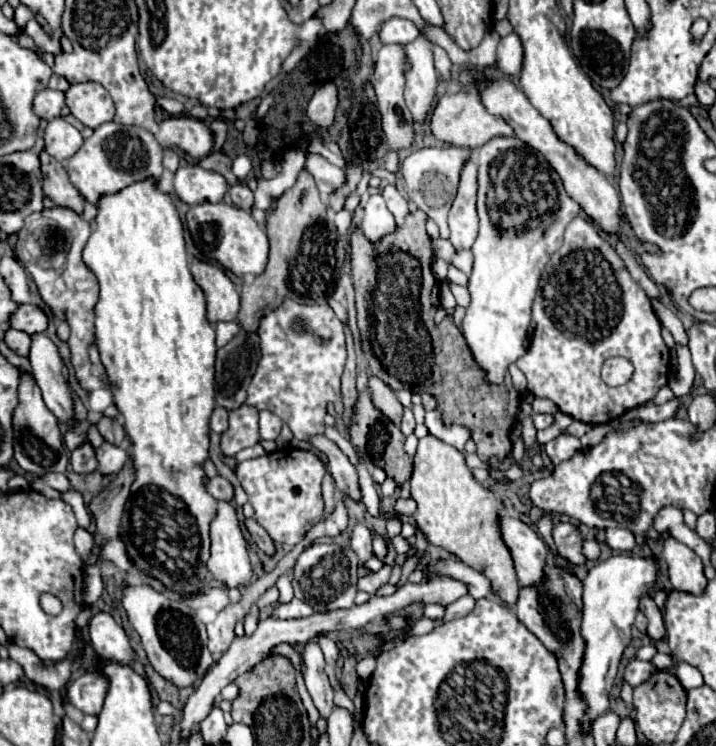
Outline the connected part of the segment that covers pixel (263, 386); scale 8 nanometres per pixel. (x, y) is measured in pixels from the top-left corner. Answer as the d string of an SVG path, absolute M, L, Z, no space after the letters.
M285 300L259 326L261 360L247 390L247 404L269 410L286 423L297 440L323 434L327 404L341 404L341 374L347 360L343 324L329 304L297 304Z

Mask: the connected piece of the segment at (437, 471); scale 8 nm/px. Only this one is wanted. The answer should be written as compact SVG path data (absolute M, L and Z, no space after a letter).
M427 434L419 440L409 482L411 496L417 502L415 518L419 530L429 538L431 544L449 550L461 562L485 574L491 580L493 592L509 608L513 608L519 594L519 582L515 576L511 552L499 534L499 510L503 504L489 488L475 480L473 472L465 464L465 454Z

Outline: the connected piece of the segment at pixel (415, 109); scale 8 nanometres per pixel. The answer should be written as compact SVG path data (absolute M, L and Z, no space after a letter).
M419 36L415 42L403 44L405 58L409 70L405 72L405 102L415 118L415 122L423 122L429 114L435 86L437 86L437 72L433 66L433 44Z

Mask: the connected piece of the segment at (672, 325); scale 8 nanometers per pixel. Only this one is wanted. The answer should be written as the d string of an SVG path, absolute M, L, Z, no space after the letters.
M653 300L653 310L655 310L655 314L659 316L661 324L663 324L663 326L671 332L671 336L675 338L675 344L687 346L687 330L683 328L681 320L679 320L663 302L659 302L659 300Z

